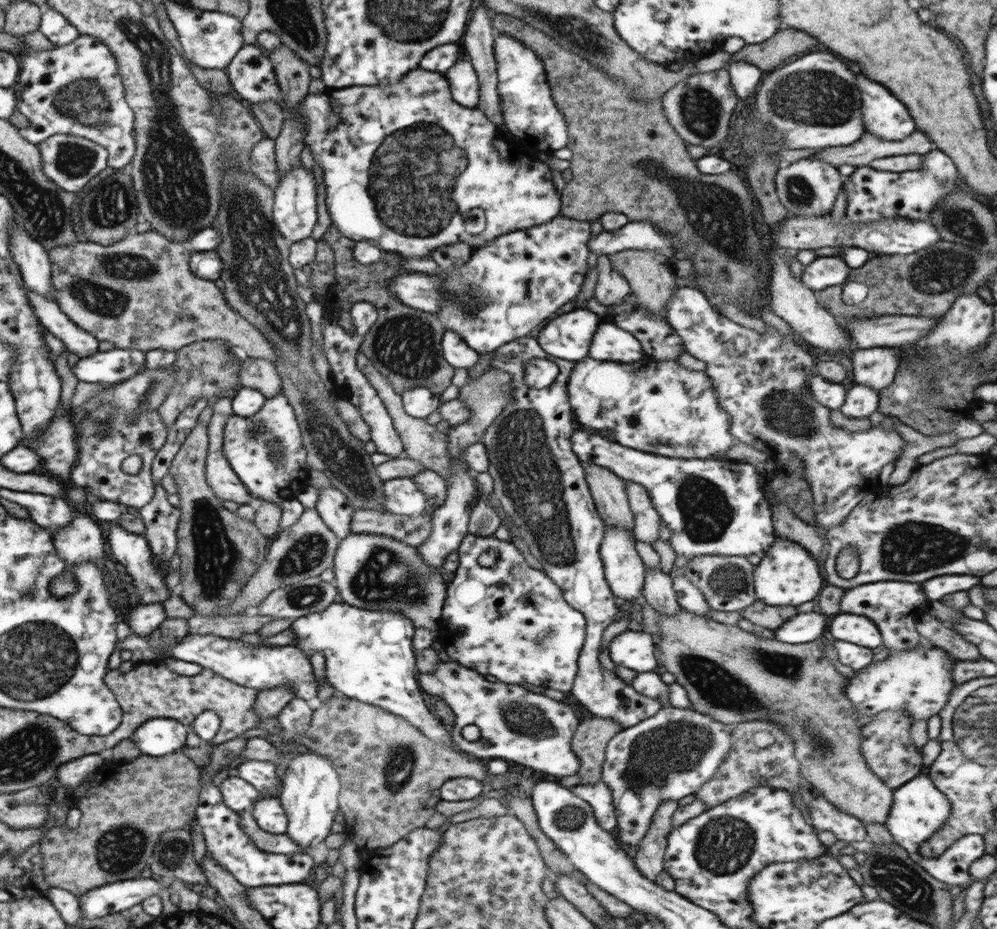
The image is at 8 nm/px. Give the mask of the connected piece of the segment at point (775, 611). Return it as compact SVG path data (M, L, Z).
M756 599L751 606L742 610L740 614L754 624L774 631L780 628L786 620L796 616L798 611L796 611L796 607L770 606Z

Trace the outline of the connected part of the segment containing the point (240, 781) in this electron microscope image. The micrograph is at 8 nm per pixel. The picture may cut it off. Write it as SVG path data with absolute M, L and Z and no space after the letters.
M234 772L223 780L219 788L222 790L224 805L236 812L249 810L260 800L259 790Z

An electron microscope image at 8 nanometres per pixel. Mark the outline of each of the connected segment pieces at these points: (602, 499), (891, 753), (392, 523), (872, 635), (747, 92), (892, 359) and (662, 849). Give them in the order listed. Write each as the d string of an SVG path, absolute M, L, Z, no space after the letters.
M585 463L585 479L600 518L606 525L620 525L633 536L634 515L627 499L625 481L609 468Z
M880 712L868 722L860 732L860 750L869 768L886 784L894 790L907 784L912 778L921 774L923 756L914 746L909 731L913 724L912 718L906 712Z
M355 509L350 521L354 534L380 534L417 547L431 535L432 514L402 516L382 510Z
M838 613L835 616L828 626L830 634L826 630L828 639L851 642L870 649L883 644L879 628L867 616L852 613Z
M730 61L725 68L729 72L737 97L740 101L750 104L765 72L759 67L744 61Z
M895 347L856 349L851 355L854 380L870 385L874 390L884 390L893 380L901 358Z
M664 801L656 810L648 832L639 842L639 848L633 861L642 876L648 880L655 882L659 872L664 870L667 836L673 828L672 815L678 807L678 801Z

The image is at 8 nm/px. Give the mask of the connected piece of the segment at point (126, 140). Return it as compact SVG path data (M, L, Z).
M80 35L66 46L36 51L24 45L16 54L21 64L17 83L24 92L19 109L31 124L19 129L25 139L38 146L58 133L81 136L107 148L112 168L124 168L133 162L134 113L125 101L115 56L103 40Z

